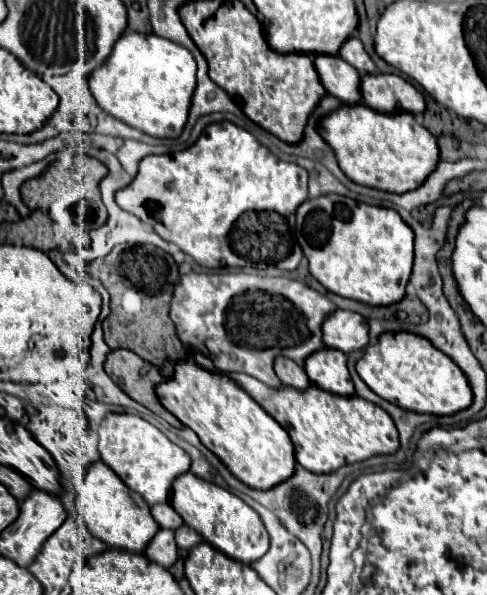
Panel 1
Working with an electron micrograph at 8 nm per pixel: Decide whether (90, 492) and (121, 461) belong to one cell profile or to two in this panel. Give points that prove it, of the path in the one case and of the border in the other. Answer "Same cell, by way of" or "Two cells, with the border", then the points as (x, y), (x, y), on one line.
Two cells, with the border (101, 461), (112, 468), (117, 477), (120, 477), (120, 480), (130, 490), (135, 490), (142, 497)

